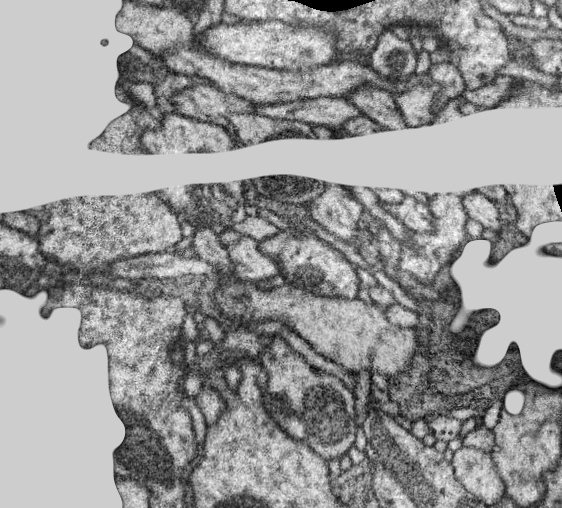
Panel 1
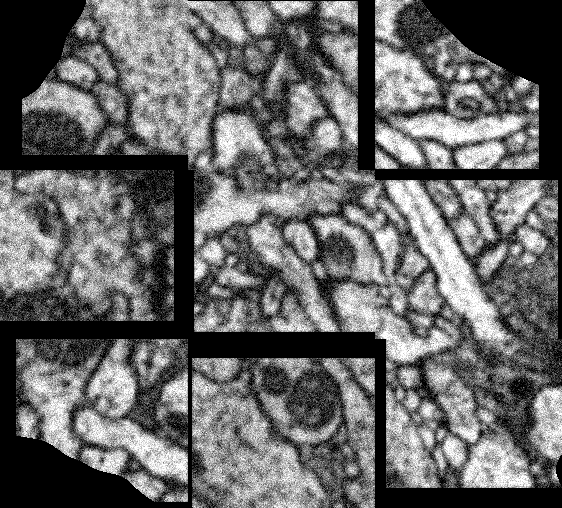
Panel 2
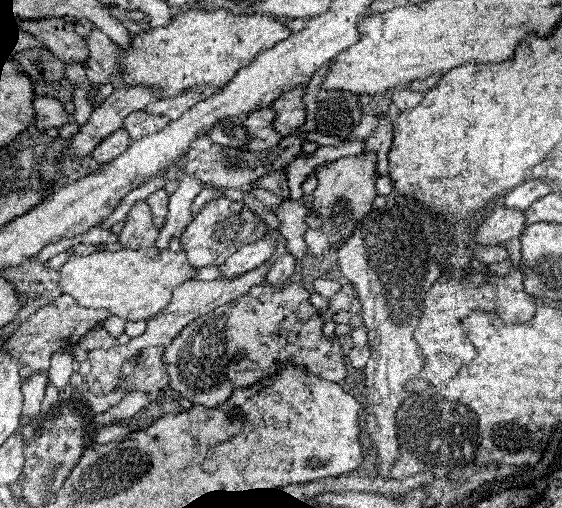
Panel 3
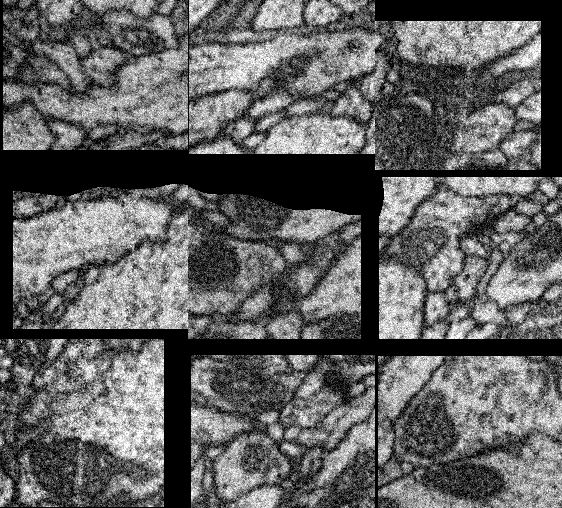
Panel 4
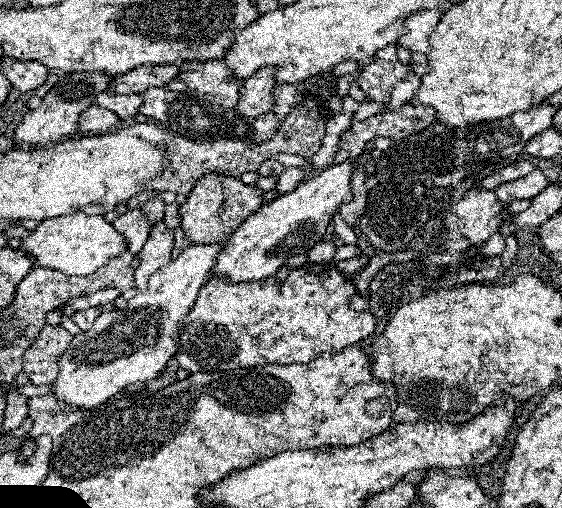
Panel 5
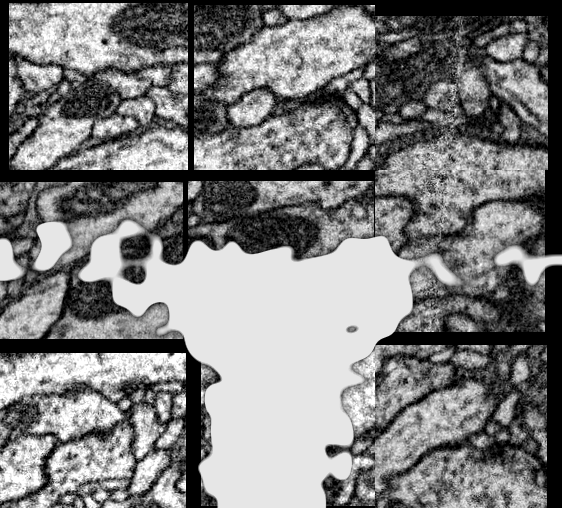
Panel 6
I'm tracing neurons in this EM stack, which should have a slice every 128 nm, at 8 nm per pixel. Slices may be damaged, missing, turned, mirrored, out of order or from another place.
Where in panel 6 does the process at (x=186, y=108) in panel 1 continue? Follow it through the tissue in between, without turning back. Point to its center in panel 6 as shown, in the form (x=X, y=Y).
(x=257, y=106)

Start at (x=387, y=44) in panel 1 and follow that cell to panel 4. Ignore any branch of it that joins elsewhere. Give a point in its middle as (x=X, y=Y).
(x=135, y=37)

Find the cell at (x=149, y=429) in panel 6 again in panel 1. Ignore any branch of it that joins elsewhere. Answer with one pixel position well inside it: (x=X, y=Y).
(x=420, y=263)

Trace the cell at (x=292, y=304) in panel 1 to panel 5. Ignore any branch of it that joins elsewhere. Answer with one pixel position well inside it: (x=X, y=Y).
(x=77, y=244)

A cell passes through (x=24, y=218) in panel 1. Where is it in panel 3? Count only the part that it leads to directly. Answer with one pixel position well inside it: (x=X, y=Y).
(x=504, y=224)

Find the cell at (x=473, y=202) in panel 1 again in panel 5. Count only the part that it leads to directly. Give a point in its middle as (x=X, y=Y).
(x=26, y=76)

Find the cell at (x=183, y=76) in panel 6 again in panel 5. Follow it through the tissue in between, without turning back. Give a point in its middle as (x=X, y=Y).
(x=213, y=81)

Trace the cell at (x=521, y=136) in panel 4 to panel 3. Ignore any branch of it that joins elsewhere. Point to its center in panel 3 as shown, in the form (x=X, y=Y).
(x=488, y=256)

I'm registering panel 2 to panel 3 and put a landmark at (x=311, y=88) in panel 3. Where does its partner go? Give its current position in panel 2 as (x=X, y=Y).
(x=309, y=92)

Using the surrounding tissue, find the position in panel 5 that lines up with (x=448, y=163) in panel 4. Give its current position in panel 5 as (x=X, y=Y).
(x=440, y=241)

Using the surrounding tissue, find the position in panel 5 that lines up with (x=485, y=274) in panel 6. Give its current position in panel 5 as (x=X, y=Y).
(x=489, y=445)

